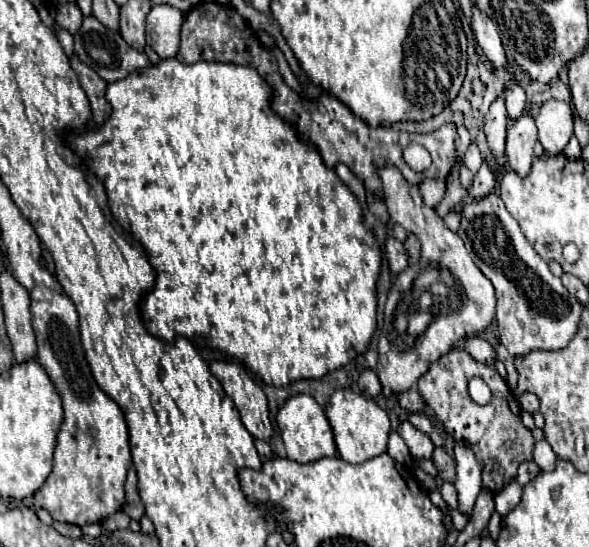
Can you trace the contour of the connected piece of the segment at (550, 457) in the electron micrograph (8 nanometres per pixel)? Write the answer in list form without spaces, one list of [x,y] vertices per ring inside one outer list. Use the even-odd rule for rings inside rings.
[[[541,441],[535,445],[535,451],[533,451],[533,461],[543,469],[543,471],[551,471],[555,467],[555,461],[557,461],[557,455],[553,453],[551,445],[547,441]]]

